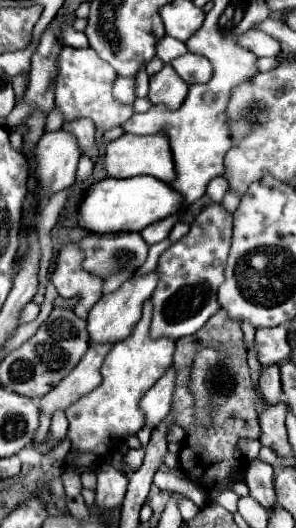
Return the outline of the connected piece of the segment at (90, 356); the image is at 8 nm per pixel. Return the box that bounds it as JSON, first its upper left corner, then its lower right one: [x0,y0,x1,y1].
[39,345,109,415]

